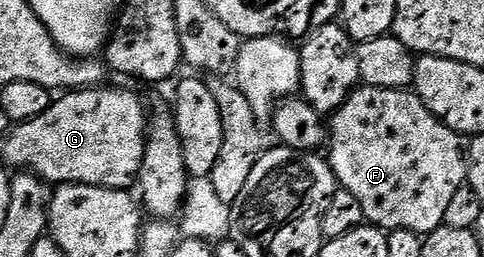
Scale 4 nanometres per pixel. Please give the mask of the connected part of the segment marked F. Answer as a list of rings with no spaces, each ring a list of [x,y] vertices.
[[[361,85],[353,90],[330,118],[330,145],[326,161],[337,183],[362,204],[365,219],[379,230],[409,230],[421,236],[444,225],[446,207],[454,192],[468,181],[468,152],[465,139],[426,108],[411,89],[391,90]]]

